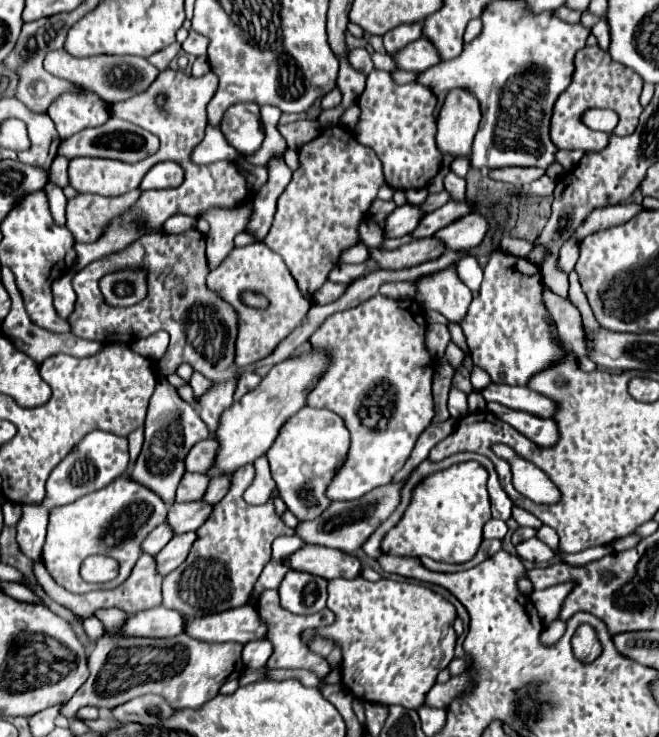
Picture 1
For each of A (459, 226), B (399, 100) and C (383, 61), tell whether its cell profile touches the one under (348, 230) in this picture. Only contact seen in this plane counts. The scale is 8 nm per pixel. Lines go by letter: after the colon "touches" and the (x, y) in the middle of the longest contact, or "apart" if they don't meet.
A: apart
B: touches (374, 151)
C: apart

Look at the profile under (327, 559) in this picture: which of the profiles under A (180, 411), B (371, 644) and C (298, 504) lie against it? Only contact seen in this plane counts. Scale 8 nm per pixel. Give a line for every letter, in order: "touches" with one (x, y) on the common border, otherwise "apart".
A: apart
B: touches (344, 577)
C: apart

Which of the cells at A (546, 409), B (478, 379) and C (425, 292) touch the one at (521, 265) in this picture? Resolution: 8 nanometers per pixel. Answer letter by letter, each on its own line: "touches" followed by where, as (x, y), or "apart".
A: touches (508, 384)
B: touches (484, 371)
C: touches (467, 309)

